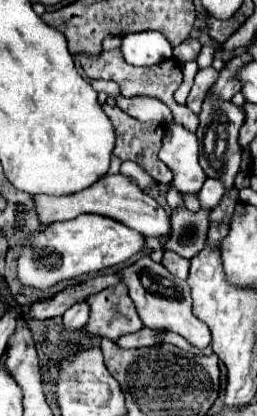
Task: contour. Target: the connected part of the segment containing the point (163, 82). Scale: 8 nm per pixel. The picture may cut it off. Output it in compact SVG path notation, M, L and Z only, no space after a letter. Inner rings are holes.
M121 49L103 51L99 59L81 57L81 65L89 79L107 79L107 81L111 79L111 81L119 83L123 97L133 97L133 95L135 97L153 97L153 99L161 99L163 103L167 103L173 99L173 93L183 81L180 65L175 59L167 59L157 65L151 65L151 67L131 67L129 63L125 63Z

